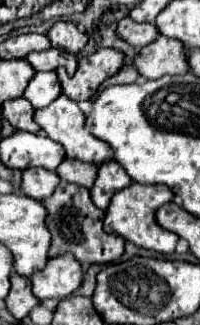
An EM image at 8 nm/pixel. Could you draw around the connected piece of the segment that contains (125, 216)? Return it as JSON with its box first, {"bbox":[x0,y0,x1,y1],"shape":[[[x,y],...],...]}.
{"bbox":[104,183,178,255],"shape":[[[132,183],[124,189],[120,189],[112,201],[110,207],[106,209],[106,219],[104,219],[104,231],[116,237],[122,237],[124,241],[134,243],[136,247],[142,249],[150,249],[162,255],[172,255],[178,237],[170,231],[160,229],[160,225],[154,219],[154,213],[158,207],[162,207],[164,203],[172,201],[174,195],[172,191],[168,191],[168,187],[164,185],[140,185],[140,183]]]}

